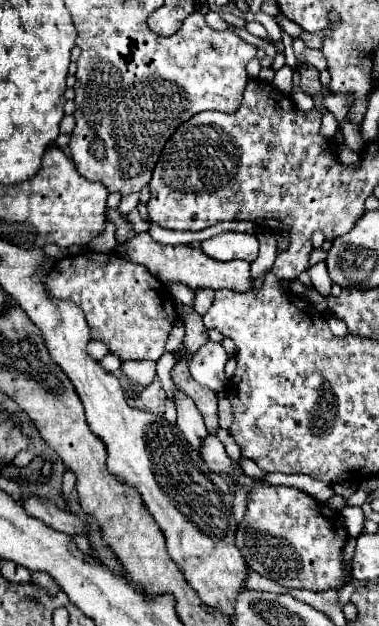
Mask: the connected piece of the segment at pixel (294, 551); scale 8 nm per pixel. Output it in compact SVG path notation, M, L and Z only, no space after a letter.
M231 475L233 483L241 483L251 489L249 505L243 521L237 529L237 547L241 555L247 559L249 569L257 571L259 575L293 589L309 589L309 591L327 591L327 589L341 589L345 585L345 573L347 565L343 559L343 549L349 539L343 515L339 511L331 509L329 505L313 499L305 491L299 491L295 487L271 487L265 483L259 483L247 475Z

